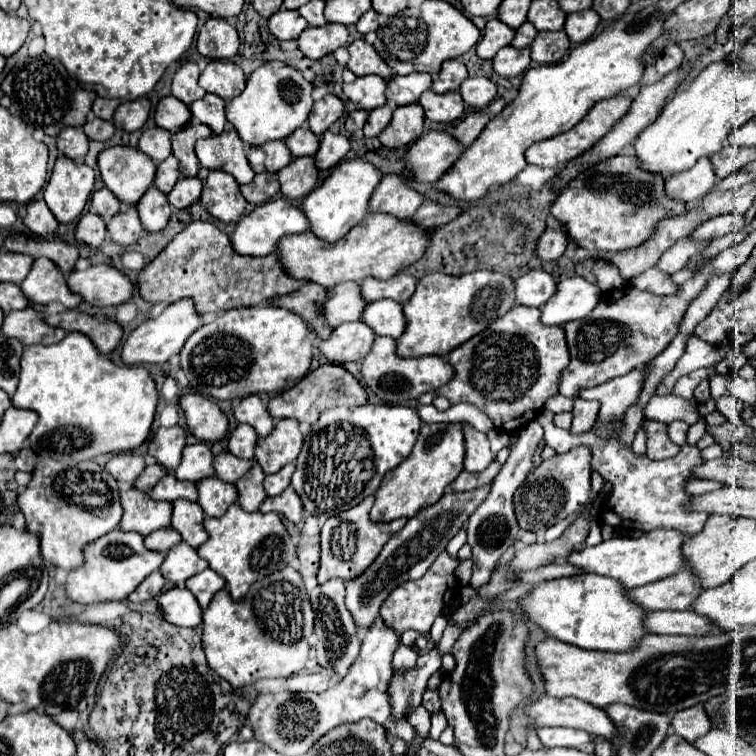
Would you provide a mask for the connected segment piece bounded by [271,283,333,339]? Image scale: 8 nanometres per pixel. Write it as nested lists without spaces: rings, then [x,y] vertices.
[[[307,283],[289,295],[281,295],[281,297],[273,299],[271,305],[289,309],[291,313],[303,317],[307,327],[313,329],[319,339],[327,339],[333,329],[325,327],[325,321],[321,319],[321,309],[319,309],[321,307],[319,301],[325,301],[325,295],[327,295],[325,287],[317,287],[315,283]]]

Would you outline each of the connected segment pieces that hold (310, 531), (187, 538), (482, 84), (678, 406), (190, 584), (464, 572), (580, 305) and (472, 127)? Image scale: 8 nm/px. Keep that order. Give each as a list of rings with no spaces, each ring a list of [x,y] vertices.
[[[307,517],[301,529],[301,541],[297,545],[297,559],[301,563],[299,573],[303,577],[317,575],[319,567],[319,523],[317,517]]]
[[[175,499],[173,501],[173,513],[171,513],[171,527],[181,535],[181,539],[191,545],[191,547],[199,547],[201,543],[205,543],[207,533],[201,527],[205,513],[201,511],[201,507],[195,501],[187,501],[187,499]]]
[[[467,77],[461,83],[463,101],[471,107],[487,107],[493,99],[497,99],[497,85],[487,77]]]
[[[663,395],[663,397],[651,397],[647,401],[647,405],[643,407],[645,417],[653,419],[653,421],[661,421],[661,423],[671,423],[675,419],[681,419],[689,425],[699,421],[699,411],[695,405],[691,405],[689,401],[677,397],[677,395]]]
[[[205,569],[205,571],[189,577],[185,581],[185,587],[195,595],[201,609],[205,609],[209,605],[209,601],[213,599],[213,595],[225,587],[225,581],[213,569]]]
[[[472,559],[460,561],[456,569],[456,576],[462,586],[467,586],[470,584],[470,579],[472,576],[472,568],[473,568]]]
[[[583,277],[563,279],[557,283],[557,291],[541,307],[541,323],[543,325],[565,325],[567,321],[583,319],[585,315],[589,315],[589,311],[593,311],[593,307],[597,305],[599,299],[601,299],[601,289],[597,285],[585,281]]]
[[[475,111],[469,113],[459,125],[455,125],[455,129],[451,131],[451,135],[463,145],[469,147],[481,133],[481,129],[487,125],[487,121],[491,119],[491,115],[487,115],[485,111]]]

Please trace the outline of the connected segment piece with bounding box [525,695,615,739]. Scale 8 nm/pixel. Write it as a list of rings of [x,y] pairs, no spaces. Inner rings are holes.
[[[543,695],[537,701],[525,705],[525,713],[535,721],[537,727],[571,727],[583,729],[589,735],[601,735],[611,739],[615,735],[613,721],[603,709],[593,707],[573,697],[549,697]]]

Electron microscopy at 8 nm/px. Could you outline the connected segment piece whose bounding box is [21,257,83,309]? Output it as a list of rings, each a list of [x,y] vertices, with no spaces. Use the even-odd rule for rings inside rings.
[[[37,257],[31,265],[29,275],[21,281],[23,295],[29,303],[47,305],[51,301],[59,301],[67,309],[75,309],[83,299],[73,295],[65,283],[65,275],[53,267],[53,263],[45,257]]]

